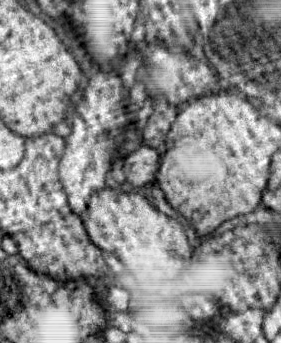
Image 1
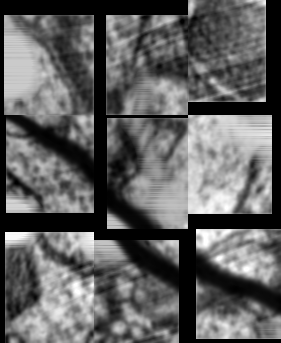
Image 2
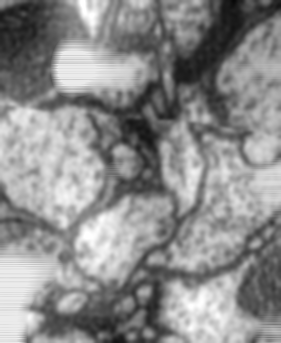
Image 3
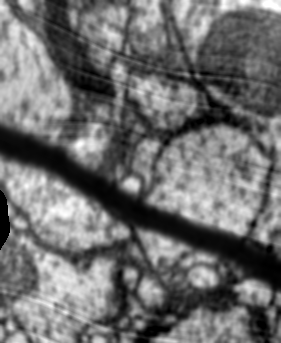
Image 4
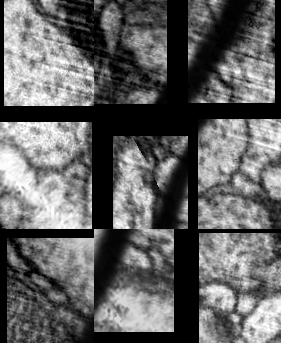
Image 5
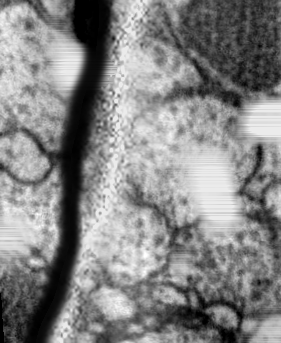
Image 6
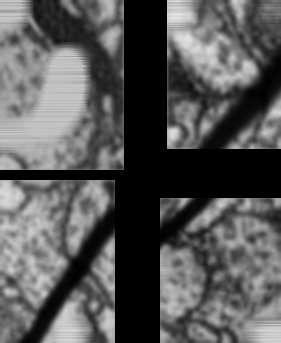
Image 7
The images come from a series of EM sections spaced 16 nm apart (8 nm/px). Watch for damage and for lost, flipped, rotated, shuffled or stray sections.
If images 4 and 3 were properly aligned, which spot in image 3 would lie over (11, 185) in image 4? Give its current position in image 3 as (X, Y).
(266, 213)

